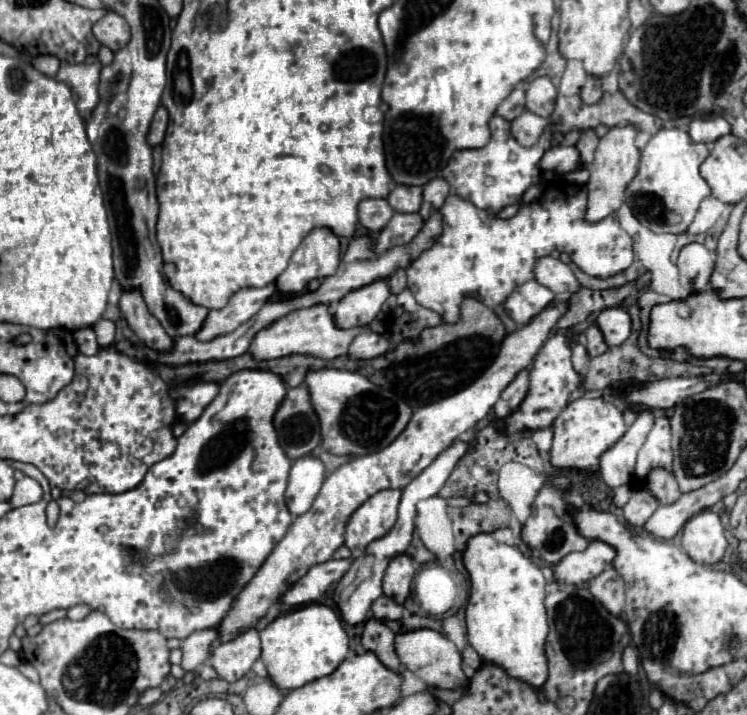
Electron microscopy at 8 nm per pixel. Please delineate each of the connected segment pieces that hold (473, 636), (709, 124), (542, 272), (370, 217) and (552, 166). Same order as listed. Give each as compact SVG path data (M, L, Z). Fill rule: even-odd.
M477 534L467 542L463 554L471 576L471 598L465 610L469 646L487 664L501 664L509 676L541 688L549 676L545 640L549 620L545 612L545 578L519 548L501 544L489 534Z
M707 114L707 116L697 116L689 124L689 134L695 142L715 142L717 138L725 136L731 132L729 122L719 116L719 114Z
M551 256L539 258L533 268L533 274L539 284L553 290L555 294L573 294L579 288L571 268L563 264L559 258L551 258Z
M365 198L359 202L359 224L369 232L379 232L391 216L393 210L383 198Z
M553 146L539 162L543 170L553 172L573 172L581 168L581 156L575 146Z

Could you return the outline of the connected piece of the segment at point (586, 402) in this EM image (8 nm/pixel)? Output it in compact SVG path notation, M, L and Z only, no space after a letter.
M579 398L555 418L553 422L553 446L551 464L555 468L577 468L577 470L597 470L599 456L611 448L623 434L627 426L623 412L605 398Z

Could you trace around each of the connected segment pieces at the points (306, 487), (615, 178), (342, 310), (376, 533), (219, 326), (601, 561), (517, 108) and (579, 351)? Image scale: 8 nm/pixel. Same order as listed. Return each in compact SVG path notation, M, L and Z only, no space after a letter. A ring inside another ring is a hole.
M301 456L293 462L289 472L289 484L285 500L289 510L299 516L307 512L325 480L325 466L315 456Z
M611 128L601 140L595 150L595 160L589 166L589 182L587 182L587 212L585 220L587 222L599 222L607 218L609 214L617 212L619 206L625 202L625 188L629 186L629 180L637 174L637 164L639 164L639 150L635 146L635 128Z
M381 278L363 288L349 292L339 300L335 310L335 320L339 328L353 328L369 324L383 308L385 300L391 296L389 280Z
M381 490L353 512L345 532L345 546L363 552L373 540L379 540L397 522L401 490Z
M271 282L263 288L243 288L237 294L231 296L229 304L221 310L211 310L201 332L195 334L199 340L211 340L221 334L233 332L237 326L241 326L245 320L253 318L267 300L271 300L277 294L277 284Z
M591 540L589 548L585 552L571 552L553 566L555 580L565 584L581 584L589 582L597 574L601 574L607 566L611 566L613 558L617 556L617 550L603 540Z
M515 88L497 108L497 114L505 120L517 118L525 110L525 92L521 88Z
M575 344L575 348L573 348L573 368L575 368L579 374L583 374L587 362L589 362L589 354L587 354L585 346L583 346L583 344Z

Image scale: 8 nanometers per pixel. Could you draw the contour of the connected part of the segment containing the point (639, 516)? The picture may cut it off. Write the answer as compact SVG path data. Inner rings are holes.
M637 490L633 496L631 496L631 500L623 506L623 516L625 516L625 520L629 522L629 524L633 524L633 526L643 526L647 520L649 520L649 516L659 508L659 500L651 494L651 492L647 492L647 490Z

